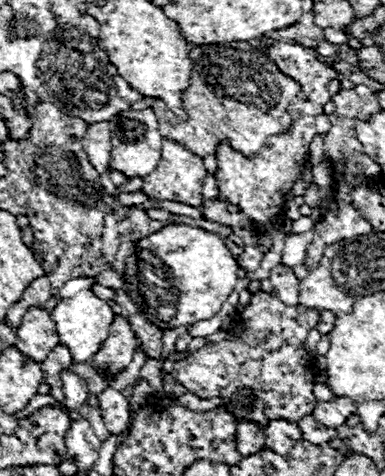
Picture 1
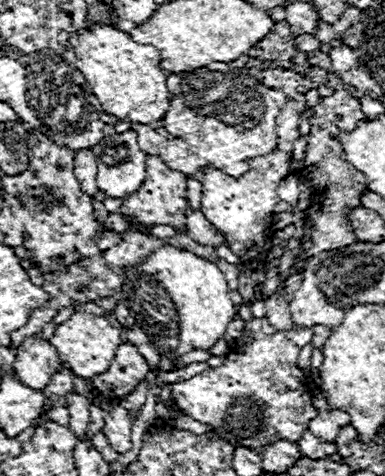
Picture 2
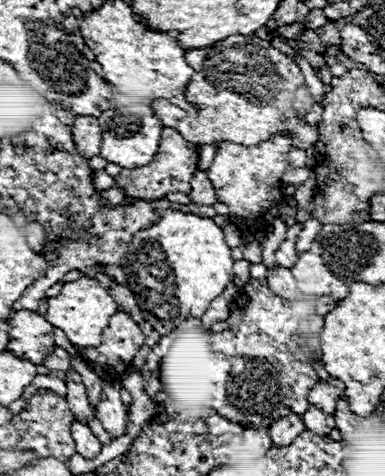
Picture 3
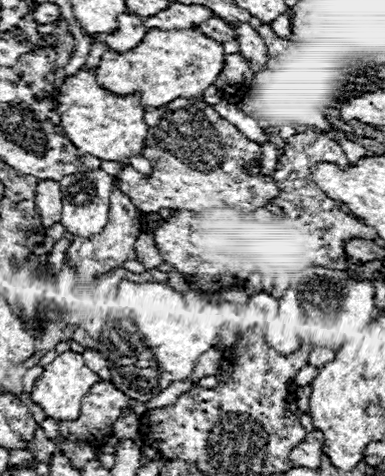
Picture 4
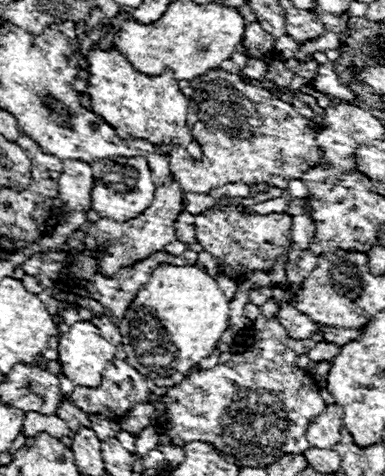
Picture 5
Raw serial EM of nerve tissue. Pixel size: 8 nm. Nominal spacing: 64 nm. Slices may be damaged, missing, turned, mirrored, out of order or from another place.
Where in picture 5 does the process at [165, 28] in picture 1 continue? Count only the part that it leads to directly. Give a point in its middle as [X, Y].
[137, 106]

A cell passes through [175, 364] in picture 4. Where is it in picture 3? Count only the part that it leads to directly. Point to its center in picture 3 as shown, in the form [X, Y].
[178, 265]

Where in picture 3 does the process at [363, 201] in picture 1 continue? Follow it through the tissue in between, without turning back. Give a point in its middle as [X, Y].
[384, 209]

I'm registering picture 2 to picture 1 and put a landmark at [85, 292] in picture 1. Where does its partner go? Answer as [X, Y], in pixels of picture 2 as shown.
[87, 314]

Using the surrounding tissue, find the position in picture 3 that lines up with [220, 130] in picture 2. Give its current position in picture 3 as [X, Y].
[237, 101]

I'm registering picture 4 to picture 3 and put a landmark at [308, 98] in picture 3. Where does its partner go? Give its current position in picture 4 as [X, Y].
[256, 162]

